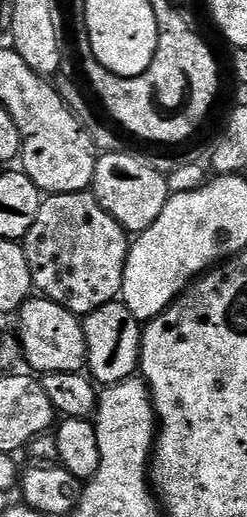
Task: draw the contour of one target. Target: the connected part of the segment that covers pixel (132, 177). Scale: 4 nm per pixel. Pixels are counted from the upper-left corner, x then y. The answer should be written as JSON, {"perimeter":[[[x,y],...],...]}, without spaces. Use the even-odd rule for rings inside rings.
{"perimeter":[[[113,151],[110,155],[102,154],[98,158],[91,194],[126,233],[140,233],[157,220],[159,213],[163,213],[170,191],[166,176],[162,173],[160,175],[151,164],[144,163],[137,155]]]}

